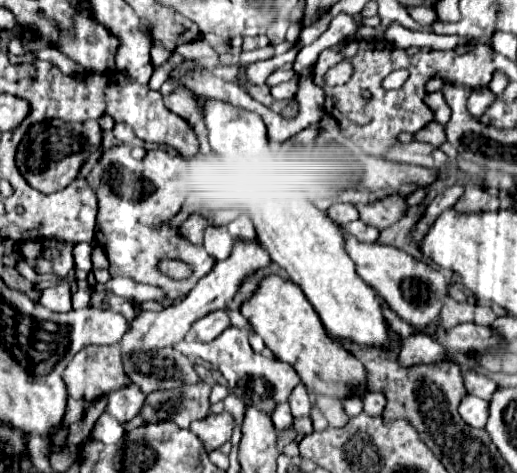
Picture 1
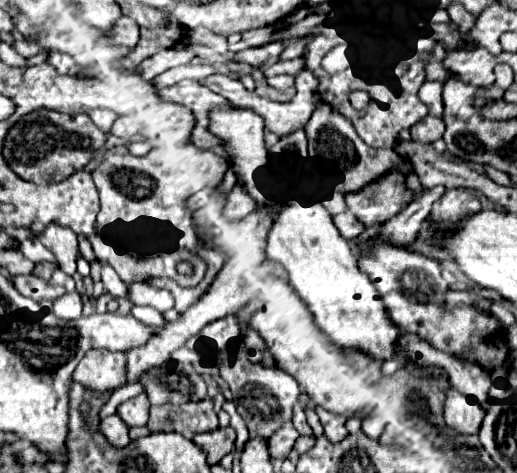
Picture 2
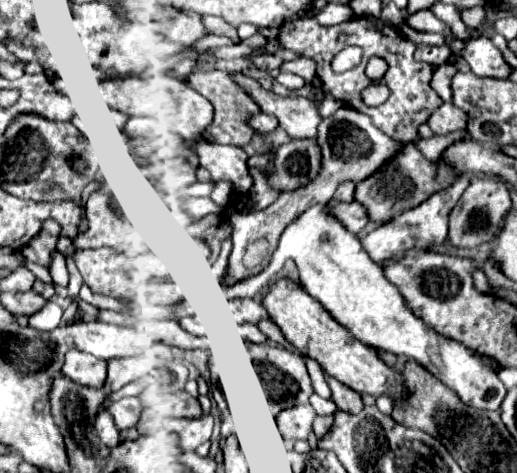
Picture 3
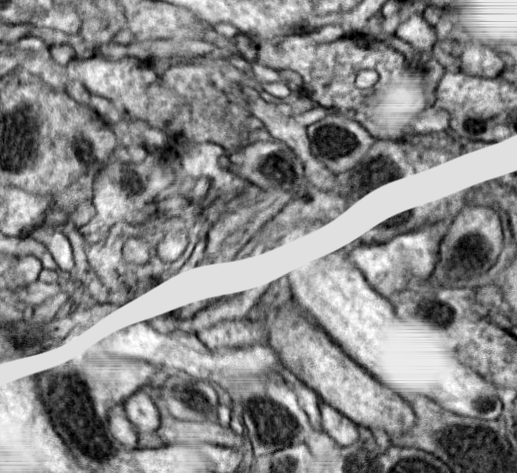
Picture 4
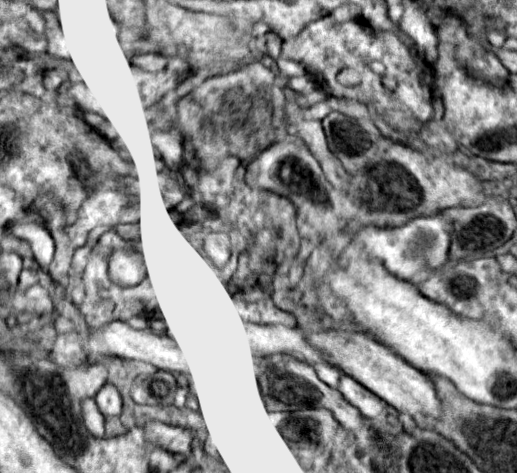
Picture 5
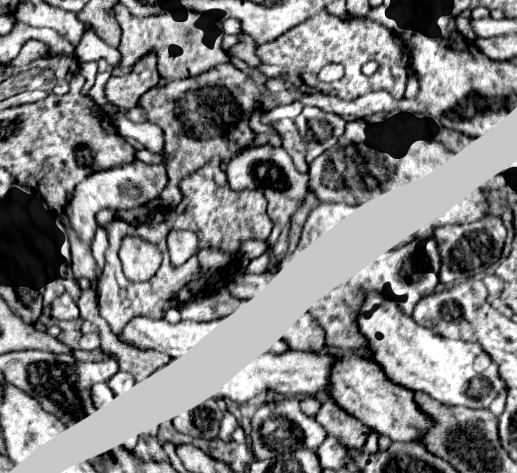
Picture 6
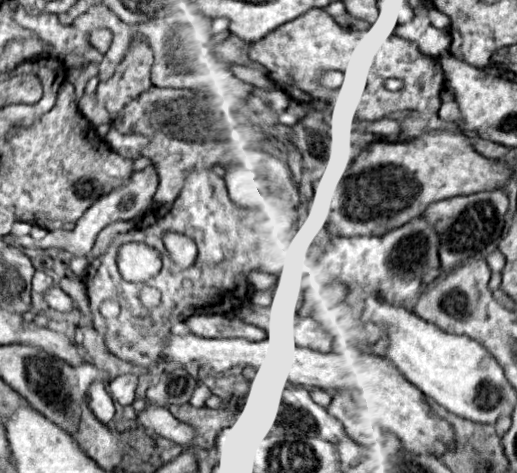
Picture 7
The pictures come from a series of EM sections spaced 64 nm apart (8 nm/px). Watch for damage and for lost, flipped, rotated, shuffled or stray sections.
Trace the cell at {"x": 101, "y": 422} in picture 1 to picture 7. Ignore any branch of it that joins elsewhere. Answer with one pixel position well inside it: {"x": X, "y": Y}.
{"x": 102, "y": 406}

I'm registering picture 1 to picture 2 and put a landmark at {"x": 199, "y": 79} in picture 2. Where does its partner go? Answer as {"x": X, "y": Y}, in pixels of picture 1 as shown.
{"x": 202, "y": 82}

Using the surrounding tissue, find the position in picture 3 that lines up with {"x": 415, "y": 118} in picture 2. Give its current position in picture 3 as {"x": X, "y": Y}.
{"x": 431, "y": 109}

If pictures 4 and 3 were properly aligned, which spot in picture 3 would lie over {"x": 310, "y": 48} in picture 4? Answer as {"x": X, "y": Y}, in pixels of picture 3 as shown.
{"x": 322, "y": 30}

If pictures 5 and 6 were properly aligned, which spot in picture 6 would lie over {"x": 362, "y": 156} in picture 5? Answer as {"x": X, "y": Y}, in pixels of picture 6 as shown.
{"x": 332, "y": 143}

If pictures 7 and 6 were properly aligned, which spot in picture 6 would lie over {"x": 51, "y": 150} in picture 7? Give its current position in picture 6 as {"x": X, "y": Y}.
{"x": 61, "y": 121}

